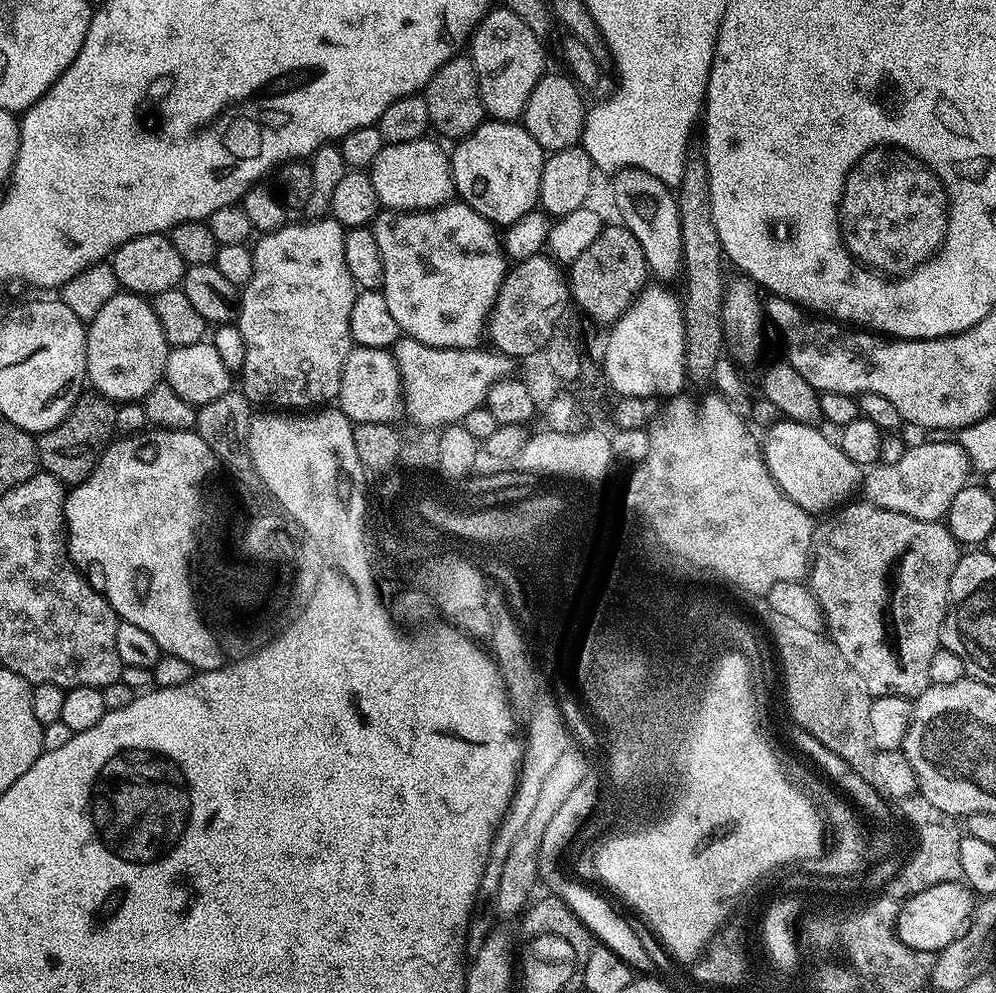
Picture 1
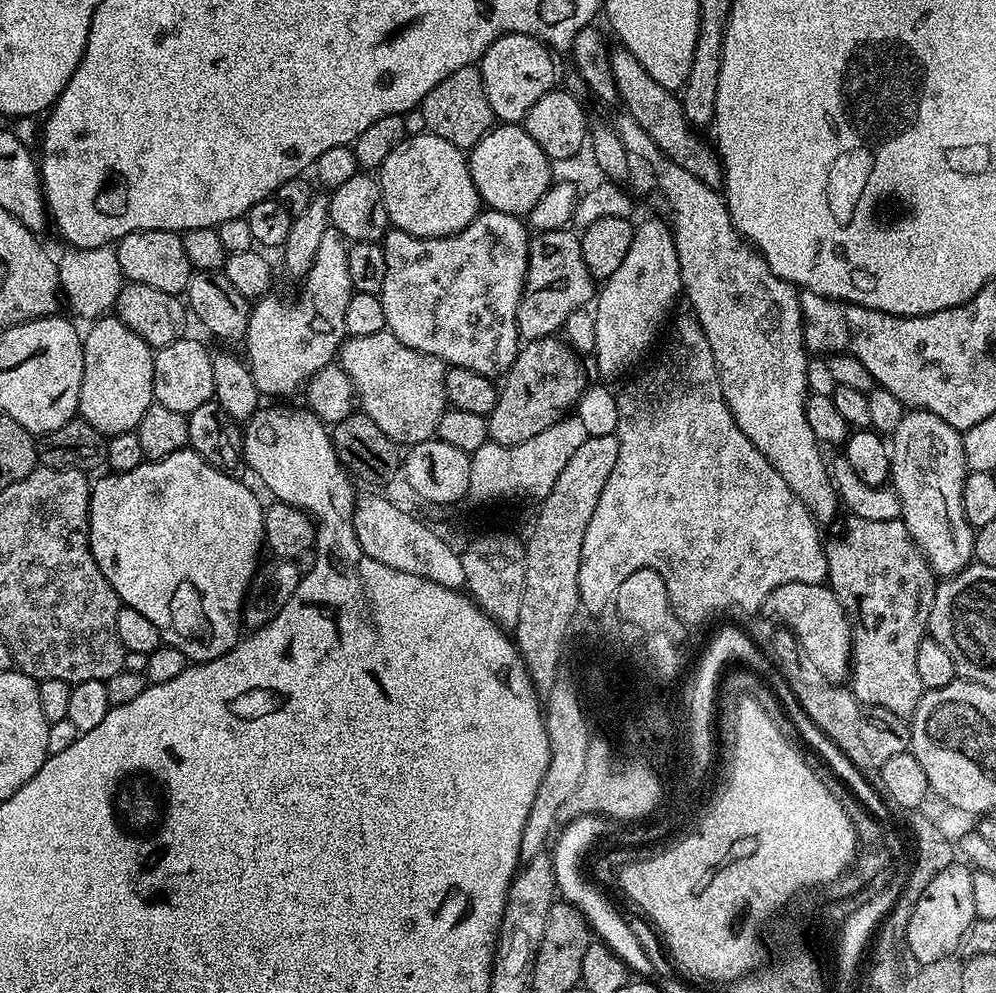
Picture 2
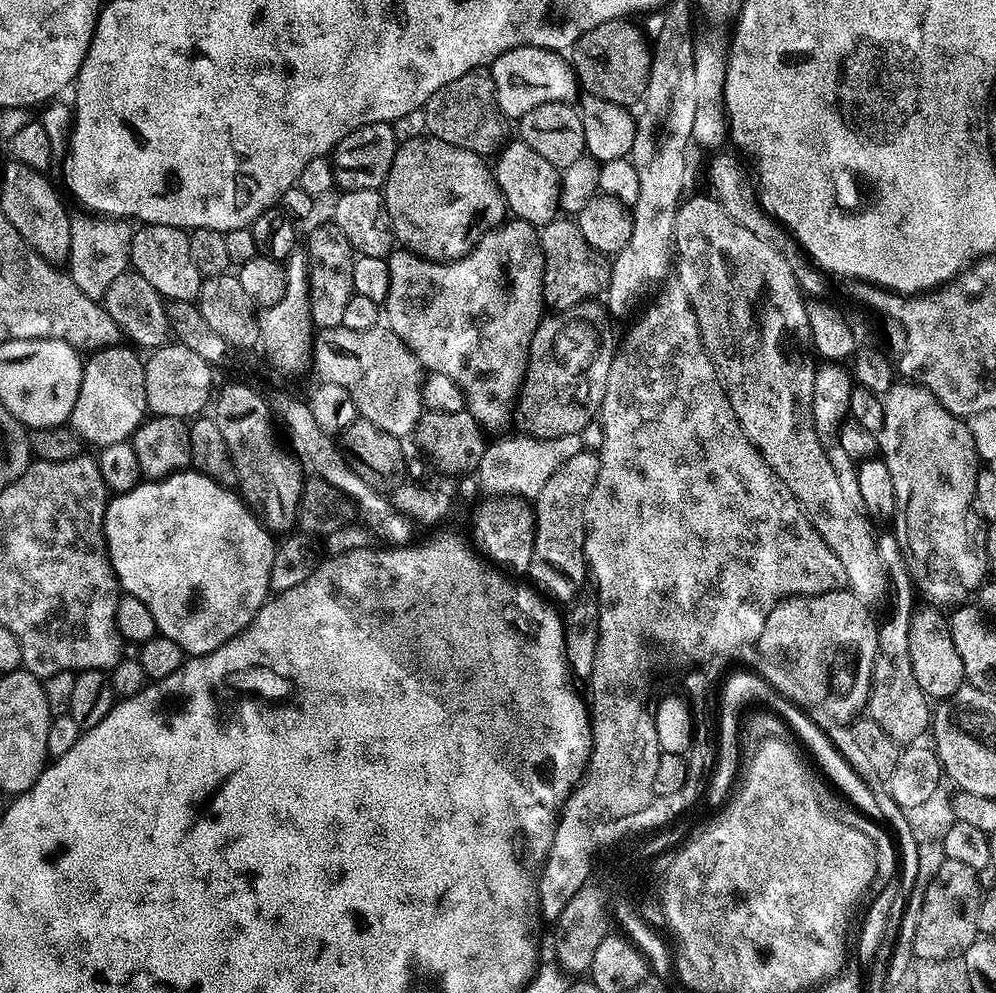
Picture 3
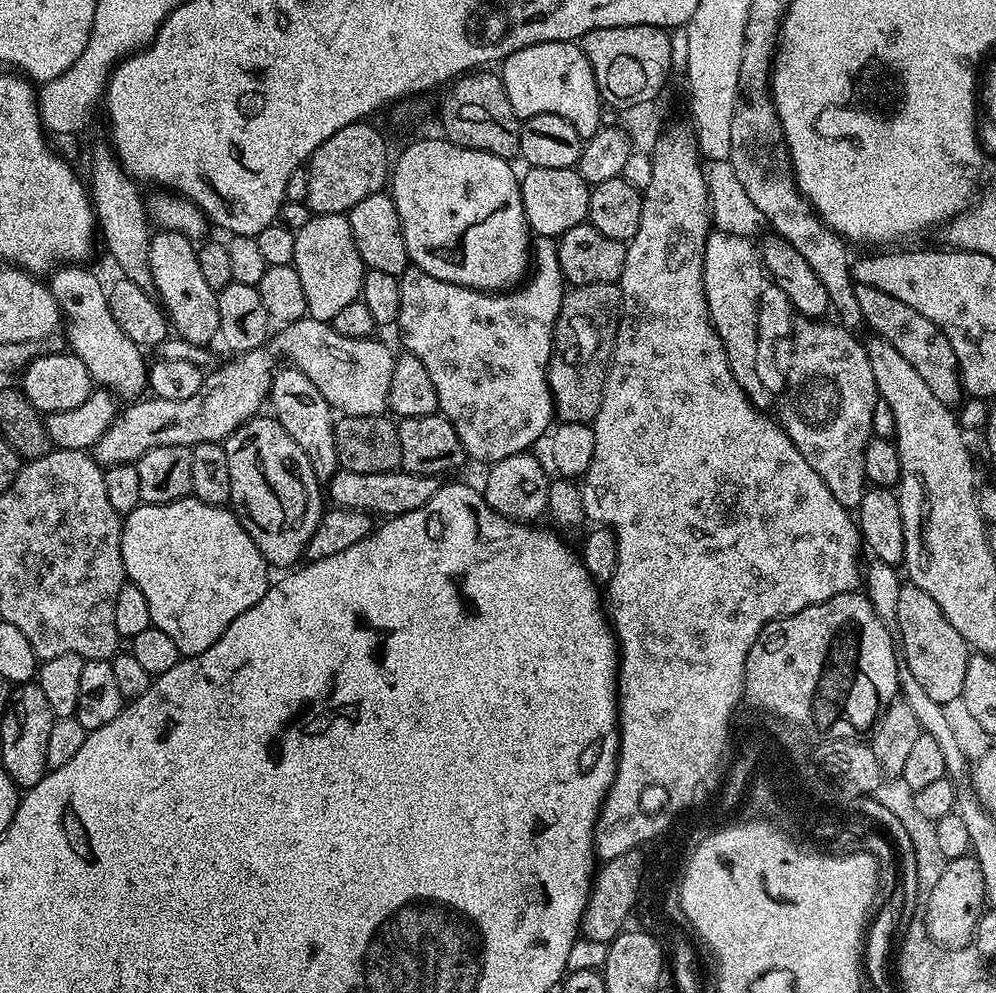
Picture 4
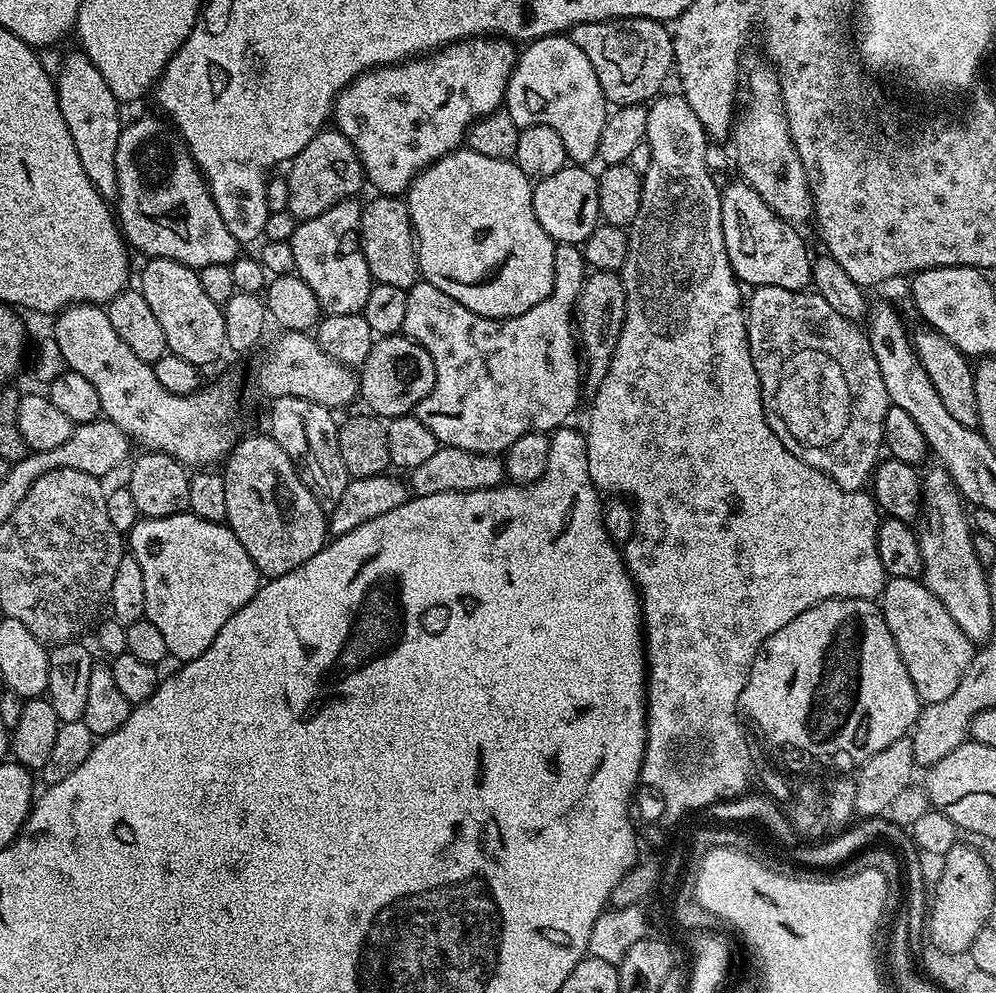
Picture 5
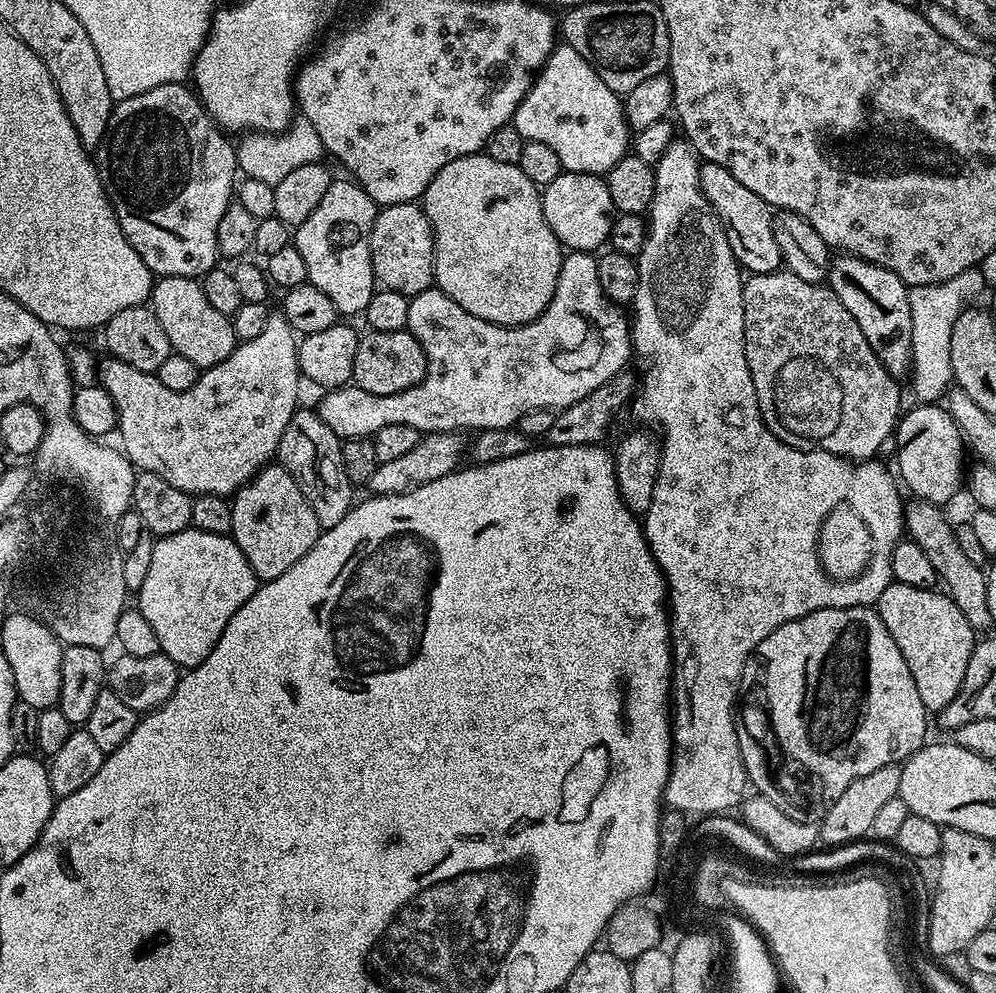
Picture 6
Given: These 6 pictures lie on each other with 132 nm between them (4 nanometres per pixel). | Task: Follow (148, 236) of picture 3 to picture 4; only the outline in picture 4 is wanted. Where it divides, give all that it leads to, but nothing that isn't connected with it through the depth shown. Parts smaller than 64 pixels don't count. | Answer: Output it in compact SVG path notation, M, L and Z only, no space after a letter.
M160 230L153 235L150 246L150 274L154 274L156 296L162 305L175 335L191 344L211 345L211 340L217 339L220 323L218 322L217 289L211 288L202 278L202 270L196 257L197 245L180 232Z

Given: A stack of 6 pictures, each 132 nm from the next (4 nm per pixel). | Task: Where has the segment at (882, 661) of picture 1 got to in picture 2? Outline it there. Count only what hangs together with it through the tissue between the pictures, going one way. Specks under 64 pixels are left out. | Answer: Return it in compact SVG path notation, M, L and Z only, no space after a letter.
M854 515L847 519L844 533L824 544L824 557L828 567L826 583L838 602L842 602L852 626L850 687L861 705L890 710L890 714L908 718L926 691L922 678L918 678L918 646L926 639L938 577L912 541L903 520L874 522Z

